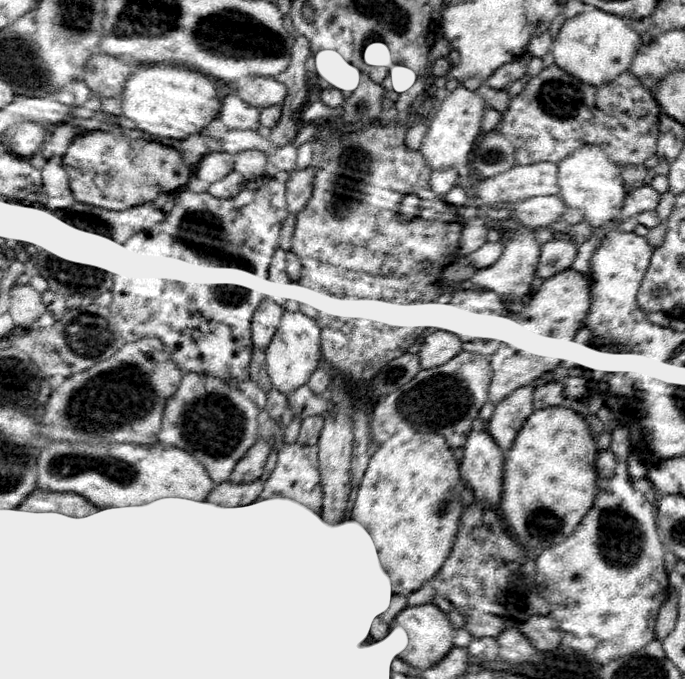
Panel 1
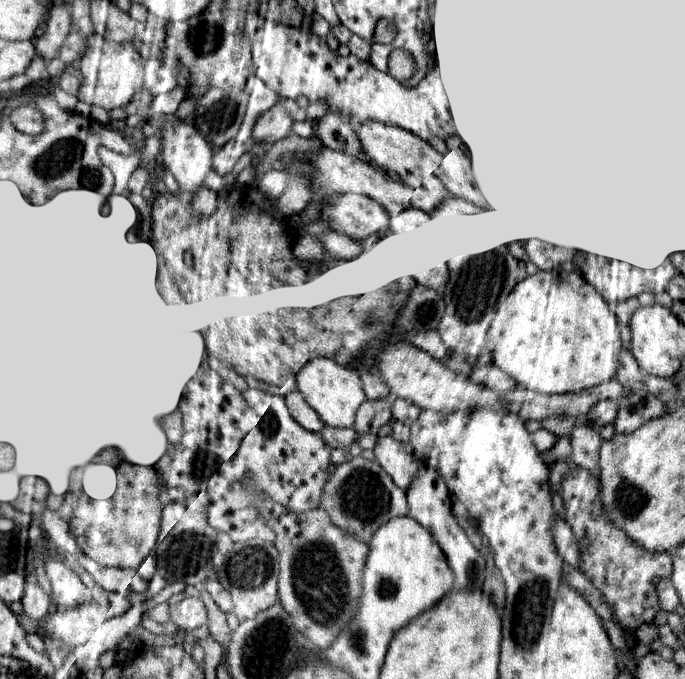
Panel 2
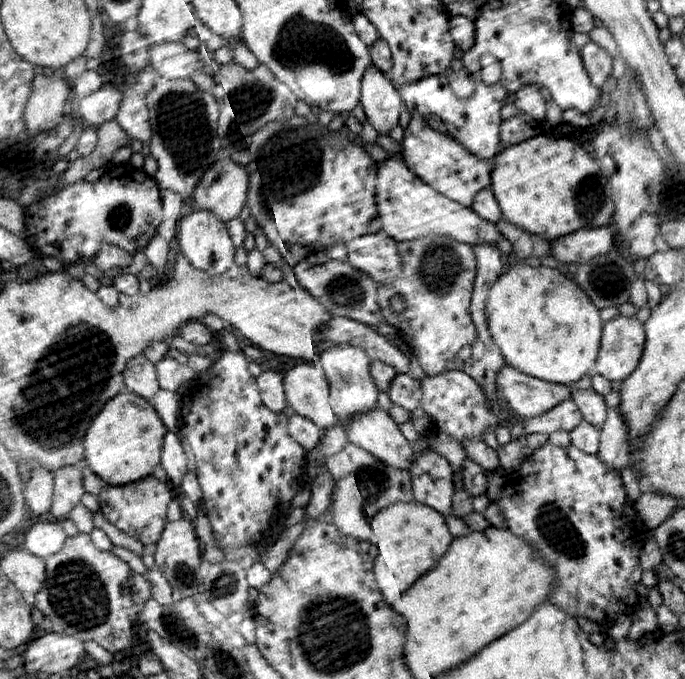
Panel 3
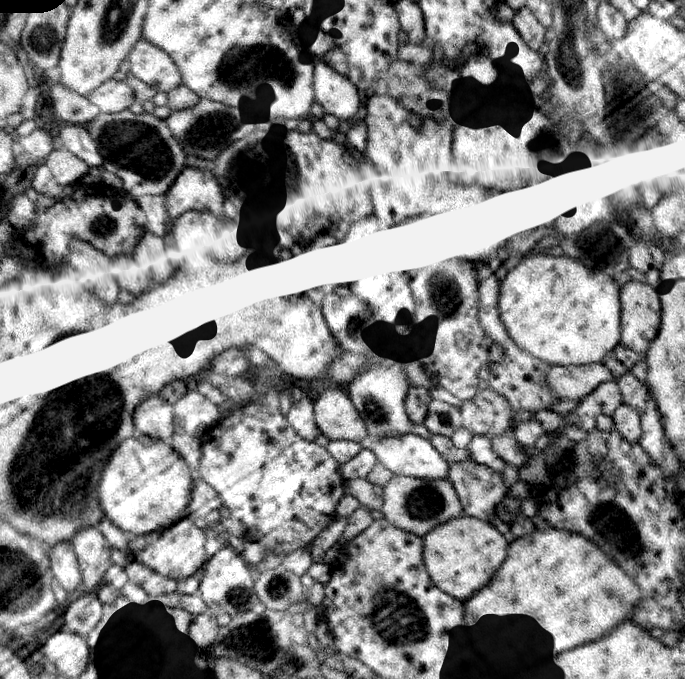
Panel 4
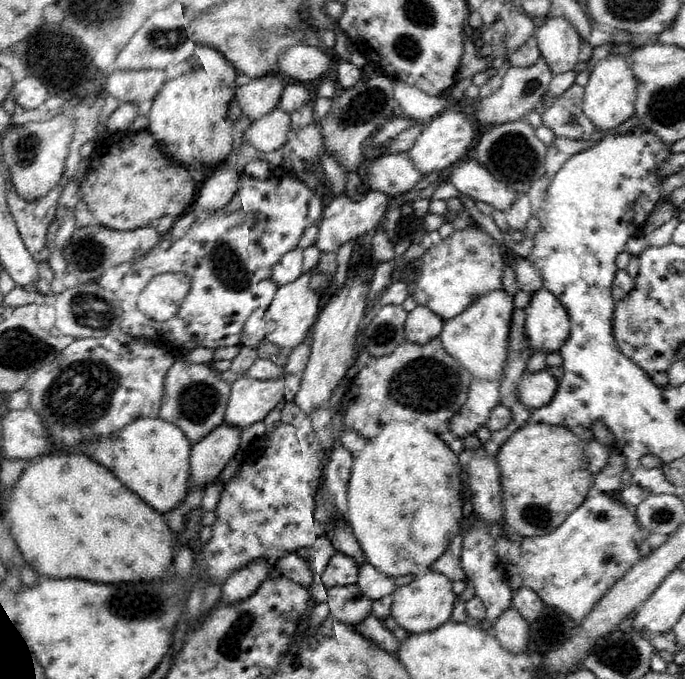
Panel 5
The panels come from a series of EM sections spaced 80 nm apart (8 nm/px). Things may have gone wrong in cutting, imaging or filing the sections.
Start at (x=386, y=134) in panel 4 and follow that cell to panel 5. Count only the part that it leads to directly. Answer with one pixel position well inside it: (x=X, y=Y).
(x=536, y=388)

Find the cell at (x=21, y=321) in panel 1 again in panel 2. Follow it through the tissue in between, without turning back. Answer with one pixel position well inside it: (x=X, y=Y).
(x=189, y=614)

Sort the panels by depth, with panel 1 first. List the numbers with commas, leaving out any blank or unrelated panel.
1, 2, 5, 3, 4

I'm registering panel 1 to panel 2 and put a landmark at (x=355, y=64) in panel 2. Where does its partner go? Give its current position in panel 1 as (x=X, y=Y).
(x=637, y=246)

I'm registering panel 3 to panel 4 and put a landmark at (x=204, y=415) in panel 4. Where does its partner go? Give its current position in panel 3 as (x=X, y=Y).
(x=182, y=378)

